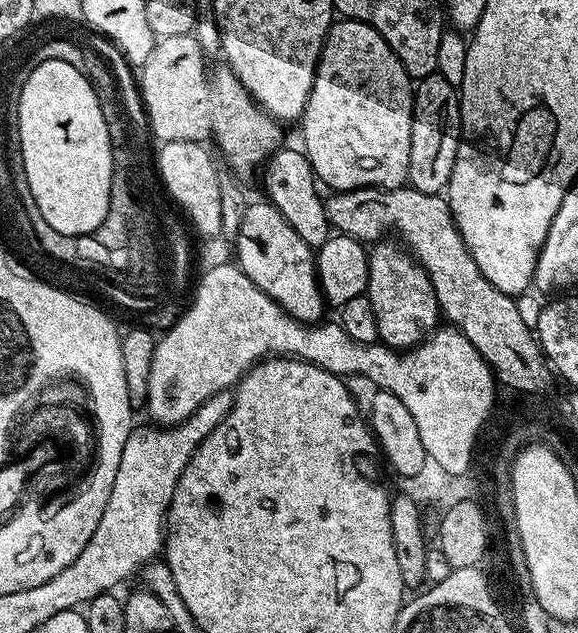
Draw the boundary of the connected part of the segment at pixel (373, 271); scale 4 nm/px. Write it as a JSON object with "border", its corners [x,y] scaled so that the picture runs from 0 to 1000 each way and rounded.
{"border":[[[666,376],[649,382],[638,395],[637,411],[637,455],[633,469],[642,474],[649,491],[651,521],[654,536],[680,551],[713,551],[730,536],[737,534],[758,517],[763,494],[758,487],[758,471],[753,468],[751,452],[744,445],[735,427],[721,409],[692,384],[676,382]]]}

